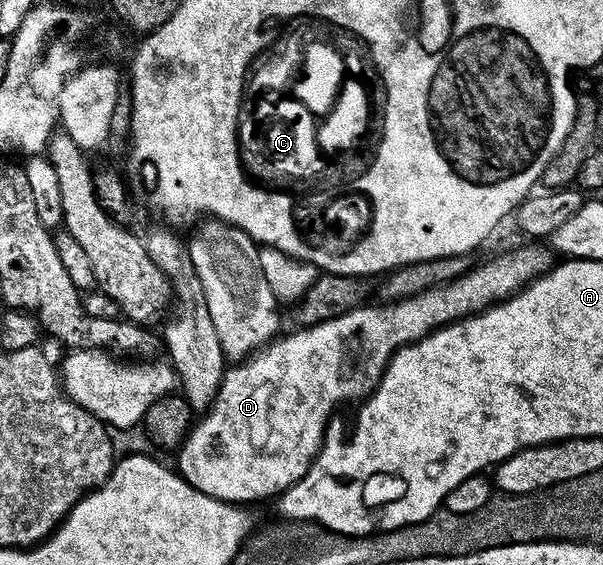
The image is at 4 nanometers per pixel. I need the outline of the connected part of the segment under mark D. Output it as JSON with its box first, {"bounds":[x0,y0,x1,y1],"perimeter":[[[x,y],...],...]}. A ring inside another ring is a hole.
{"bounds":[178,246,550,505],"perimeter":[[[528,246],[532,247],[520,247],[517,251],[498,255],[453,283],[420,291],[417,295],[405,294],[396,303],[377,302],[376,307],[361,305],[312,327],[300,327],[293,335],[285,334],[249,355],[247,359],[229,366],[225,370],[224,380],[220,382],[218,393],[211,400],[212,408],[201,419],[199,416],[198,422],[178,448],[178,474],[194,489],[221,499],[223,503],[249,505],[255,499],[279,496],[305,475],[308,466],[320,452],[324,443],[324,431],[334,415],[332,410],[339,403],[348,403],[351,399],[367,399],[380,384],[388,362],[401,347],[423,339],[457,319],[465,319],[468,315],[485,311],[487,307],[495,307],[549,270],[550,262],[536,248],[539,246]]]}

